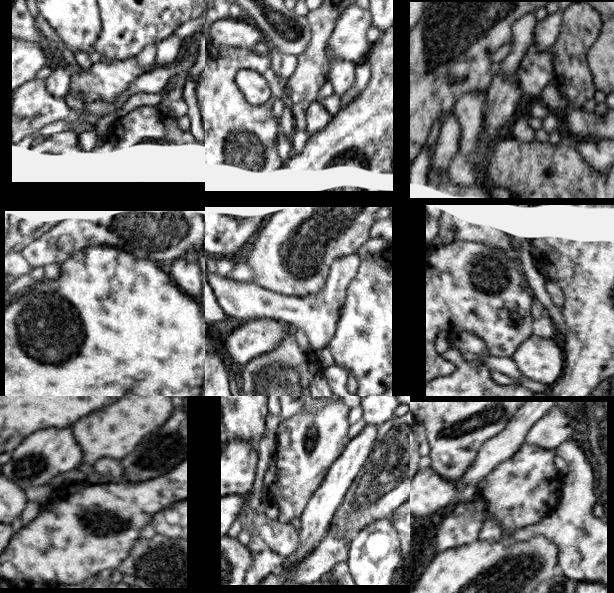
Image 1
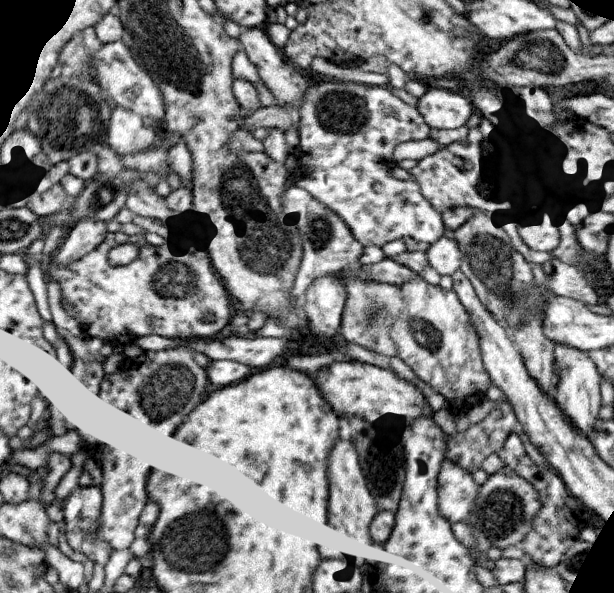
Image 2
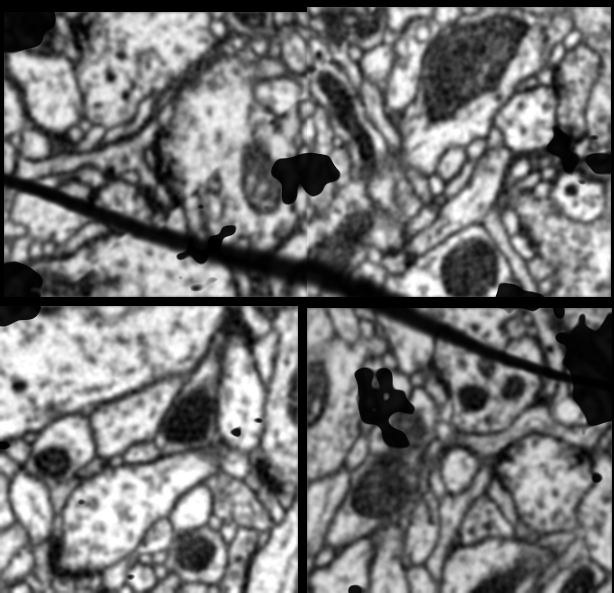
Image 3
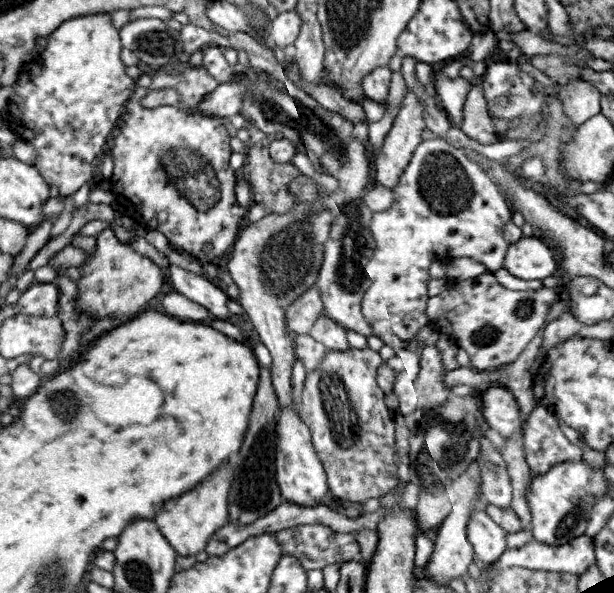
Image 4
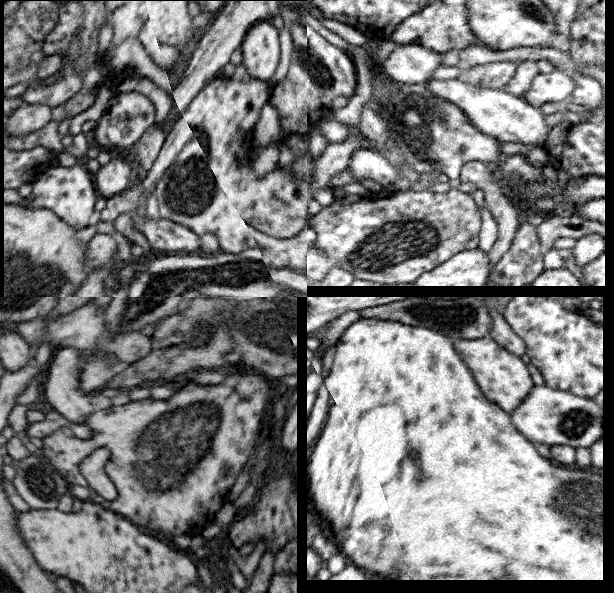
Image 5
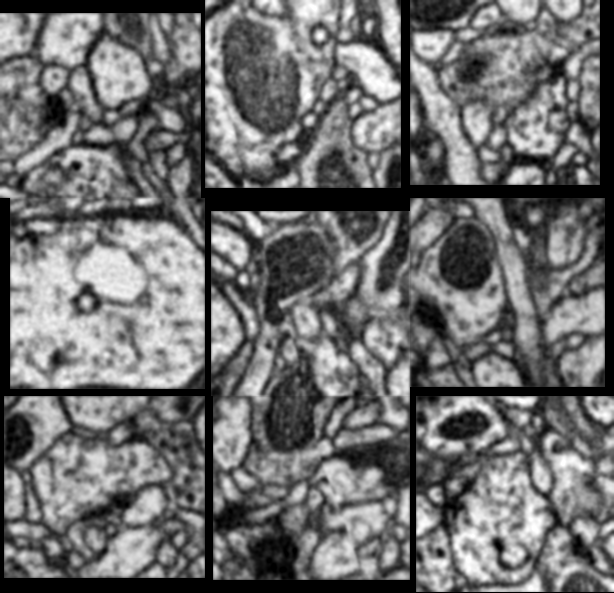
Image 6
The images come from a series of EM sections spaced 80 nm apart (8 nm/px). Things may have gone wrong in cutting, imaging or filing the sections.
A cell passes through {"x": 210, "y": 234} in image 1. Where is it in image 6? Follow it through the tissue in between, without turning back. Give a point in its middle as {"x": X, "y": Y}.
{"x": 256, "y": 74}

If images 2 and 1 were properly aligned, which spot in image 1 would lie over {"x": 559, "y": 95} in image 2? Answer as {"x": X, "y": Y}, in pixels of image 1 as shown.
{"x": 578, "y": 449}

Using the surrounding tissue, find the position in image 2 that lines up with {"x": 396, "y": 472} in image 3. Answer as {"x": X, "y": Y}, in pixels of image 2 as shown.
{"x": 515, "y": 284}

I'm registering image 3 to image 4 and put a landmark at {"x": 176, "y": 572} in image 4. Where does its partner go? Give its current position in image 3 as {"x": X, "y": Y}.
{"x": 89, "y": 473}

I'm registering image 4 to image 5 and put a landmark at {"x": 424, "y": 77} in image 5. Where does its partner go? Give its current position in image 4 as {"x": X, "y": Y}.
{"x": 495, "y": 431}

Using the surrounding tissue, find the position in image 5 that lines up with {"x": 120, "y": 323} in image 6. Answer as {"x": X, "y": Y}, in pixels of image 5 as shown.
{"x": 420, "y": 408}

